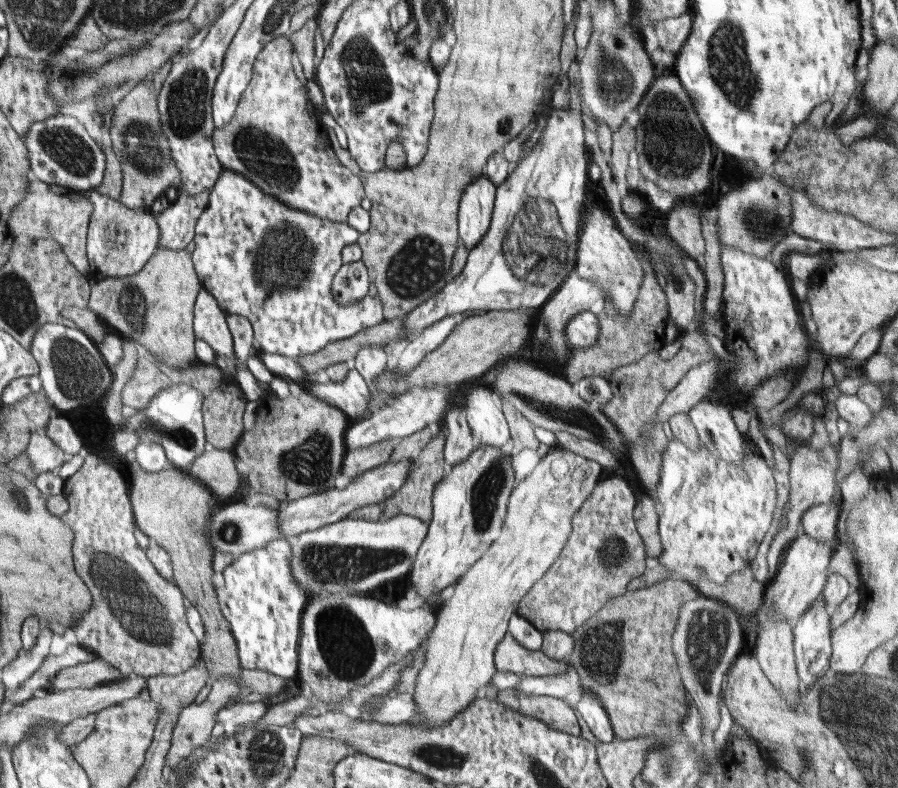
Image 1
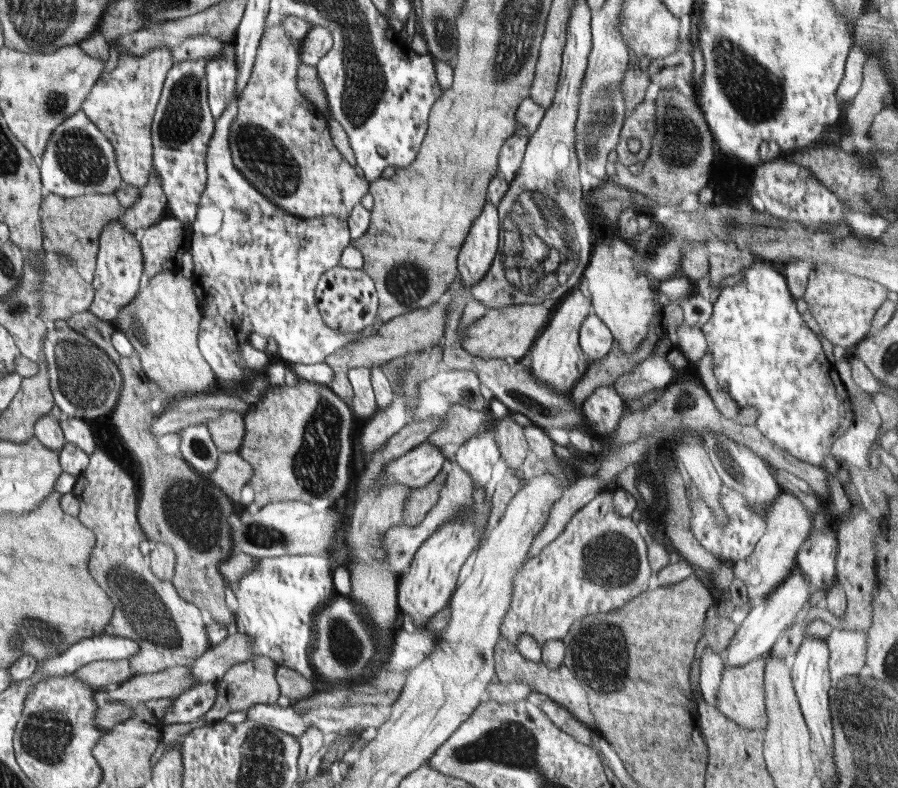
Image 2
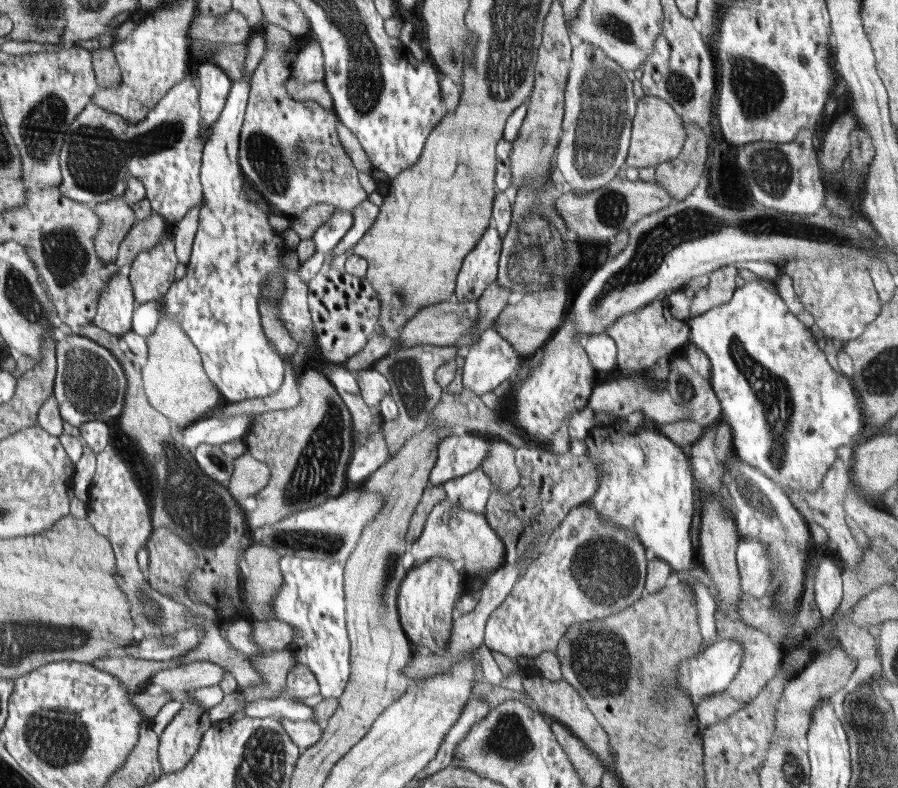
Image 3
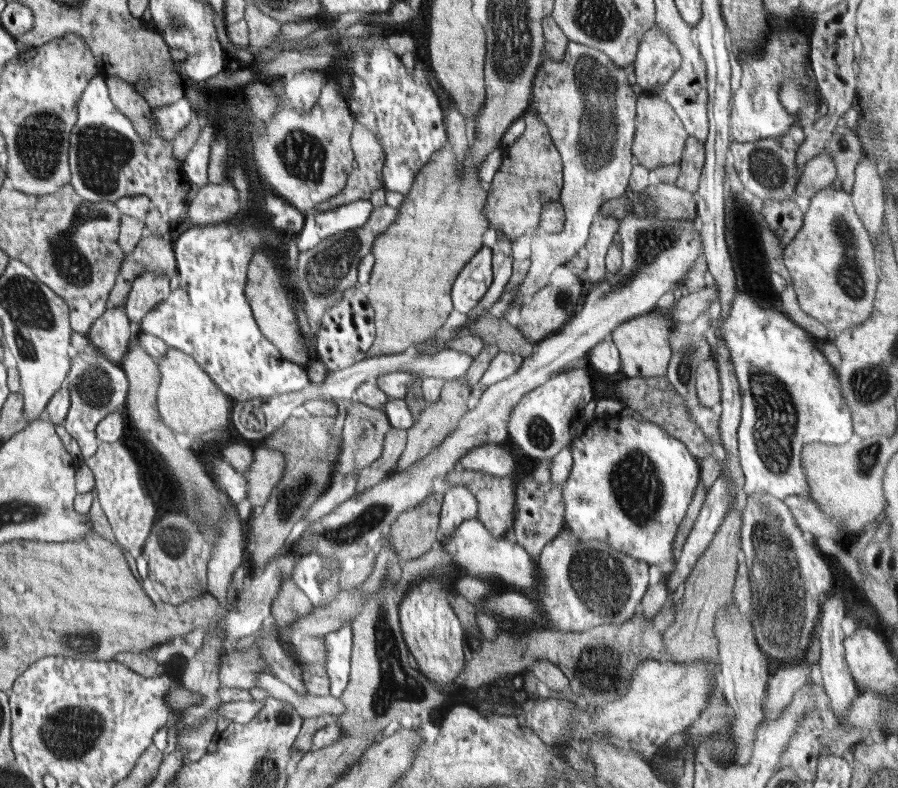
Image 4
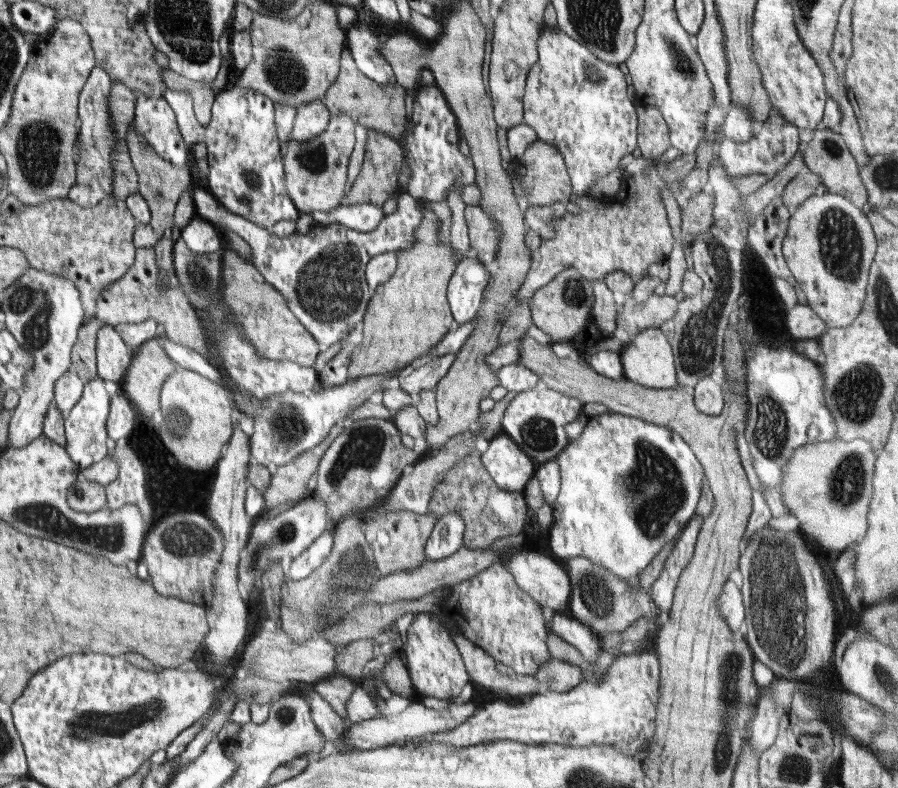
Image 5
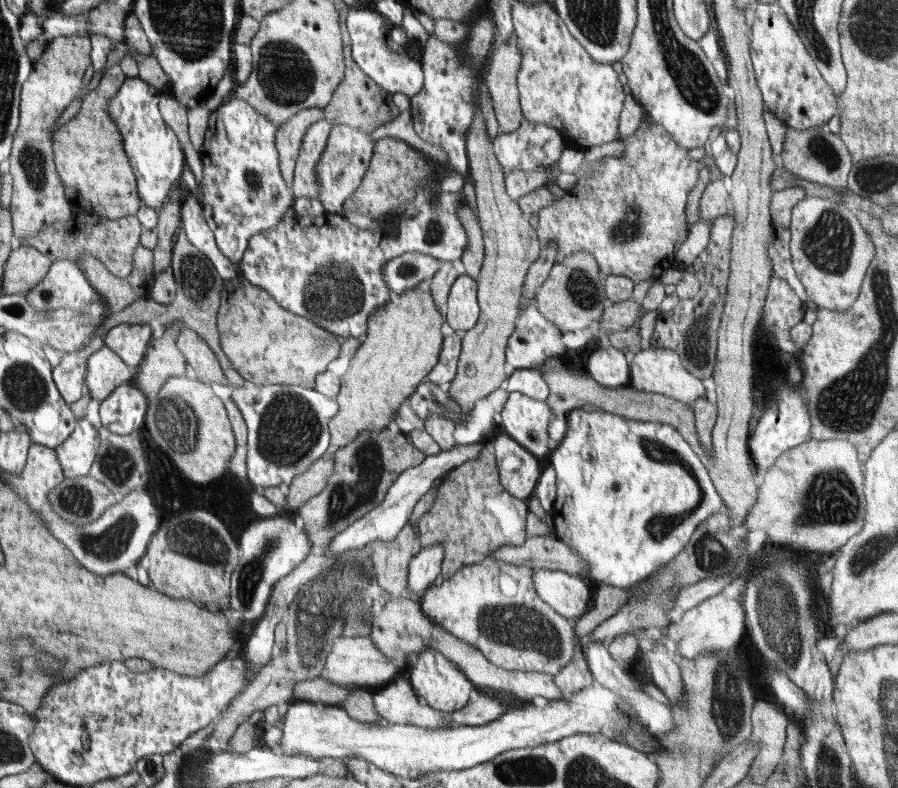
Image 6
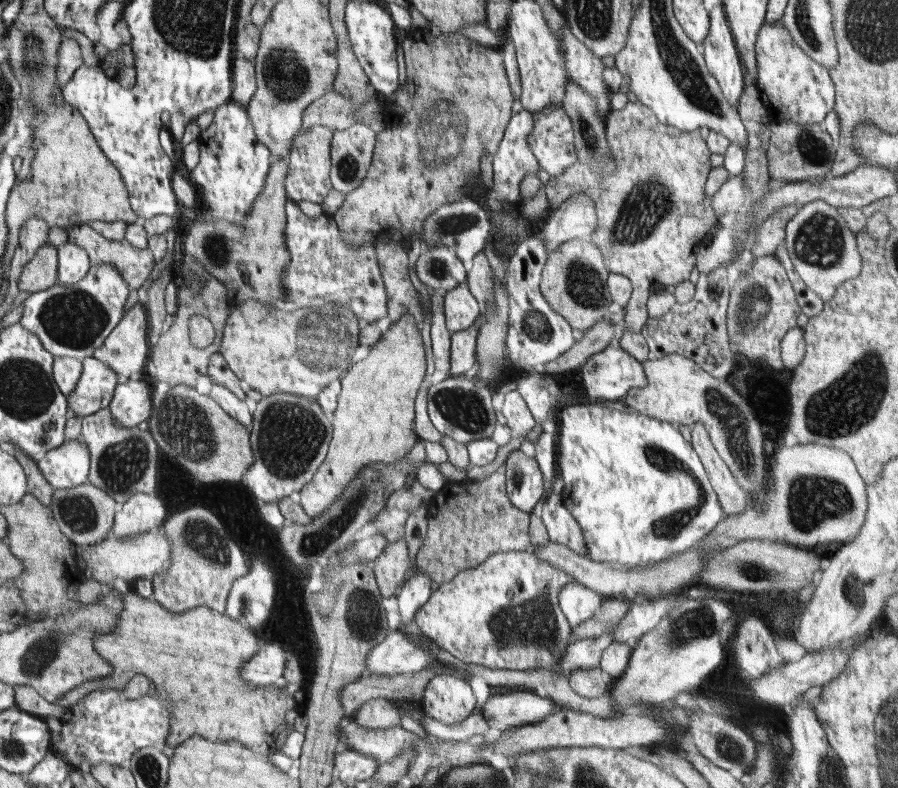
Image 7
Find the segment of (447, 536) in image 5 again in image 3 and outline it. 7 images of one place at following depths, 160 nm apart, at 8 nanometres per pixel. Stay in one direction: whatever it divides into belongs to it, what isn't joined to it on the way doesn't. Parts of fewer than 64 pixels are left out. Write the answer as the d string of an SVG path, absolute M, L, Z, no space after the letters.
M480 466L464 476L447 480L443 488L450 502L456 503L463 509L484 514L484 507L492 491L492 482Z

